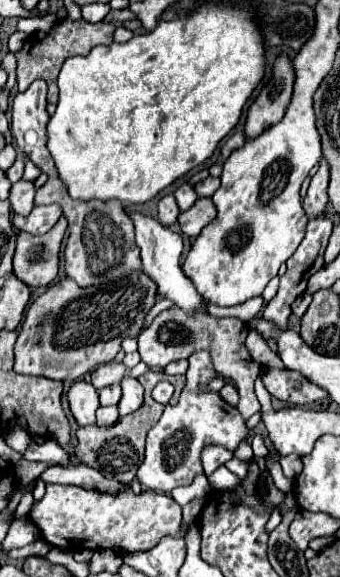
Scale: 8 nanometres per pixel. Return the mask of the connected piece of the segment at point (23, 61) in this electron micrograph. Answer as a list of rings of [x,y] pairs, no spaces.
[[[62,19],[62,21],[56,21],[54,27],[48,33],[32,35],[30,39],[26,39],[24,47],[16,53],[16,59],[18,59],[18,89],[26,91],[26,87],[32,81],[44,79],[48,83],[48,101],[58,103],[56,79],[58,79],[62,61],[66,61],[68,57],[76,57],[76,55],[86,55],[96,45],[110,45],[114,29],[116,29],[114,23],[86,23],[84,19],[78,19],[78,21]]]

